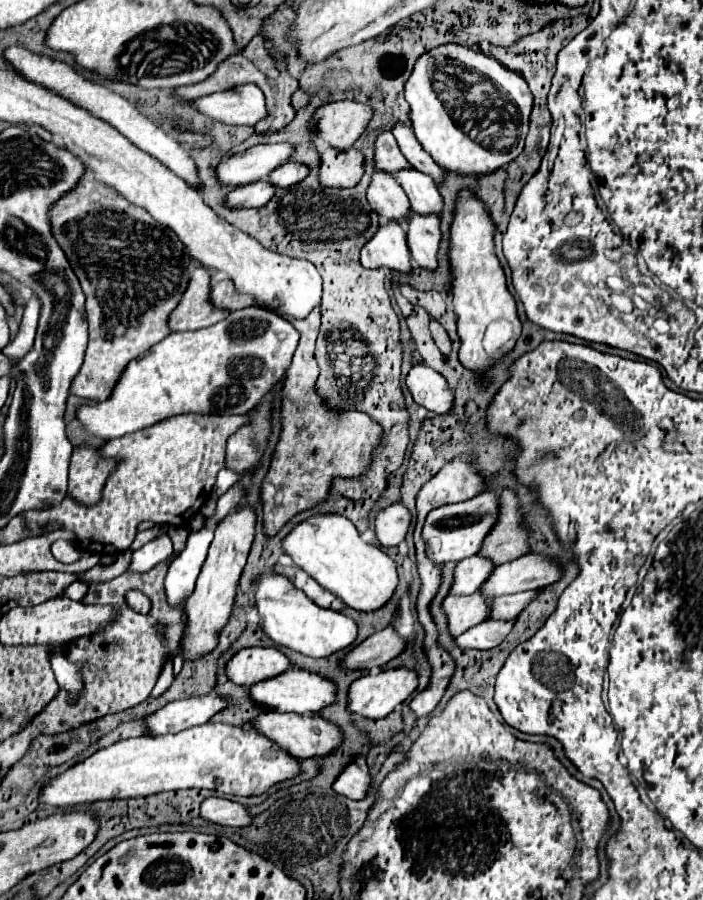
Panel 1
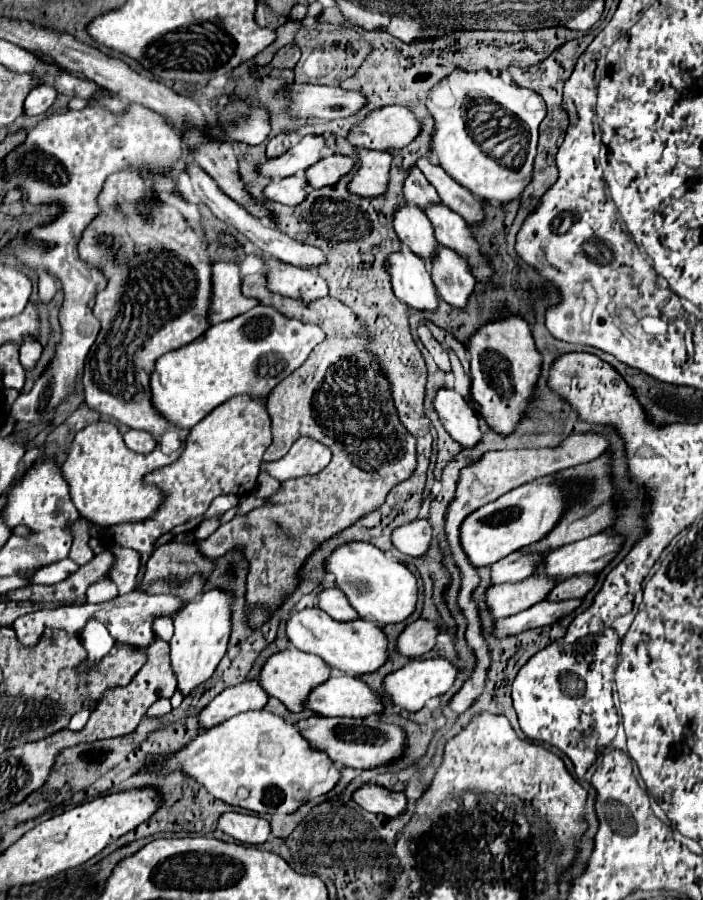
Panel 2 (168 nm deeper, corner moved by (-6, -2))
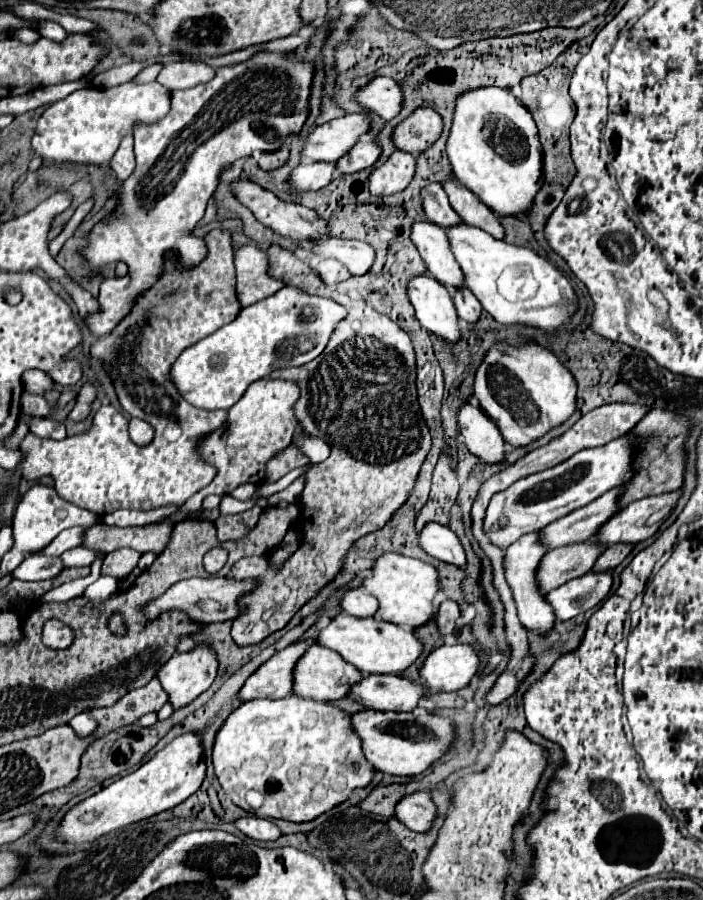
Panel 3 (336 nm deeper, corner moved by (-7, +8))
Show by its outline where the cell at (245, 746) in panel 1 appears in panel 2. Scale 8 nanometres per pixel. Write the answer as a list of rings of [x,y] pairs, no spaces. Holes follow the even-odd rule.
[[[252,710],[238,714],[218,726],[212,726],[208,730],[200,730],[198,736],[194,736],[188,744],[182,748],[152,756],[142,770],[152,770],[158,776],[166,776],[170,772],[182,772],[184,776],[194,778],[200,782],[214,798],[220,798],[232,806],[240,806],[252,812],[270,812],[270,814],[288,814],[294,812],[302,802],[318,798],[332,790],[336,782],[340,780],[338,768],[330,762],[330,758],[312,748],[298,732],[296,724],[288,724],[286,720],[266,712],[266,710]]]

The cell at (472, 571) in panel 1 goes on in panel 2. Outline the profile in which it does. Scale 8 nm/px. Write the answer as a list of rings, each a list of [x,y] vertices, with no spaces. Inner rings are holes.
[[[524,552],[508,554],[490,566],[490,584],[520,582],[534,572],[534,564],[538,564],[538,560],[542,560],[542,556],[530,556]]]

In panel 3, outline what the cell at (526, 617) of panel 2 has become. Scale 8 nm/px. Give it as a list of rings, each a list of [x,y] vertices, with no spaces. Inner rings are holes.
[[[613,570],[587,572],[547,594],[547,602],[553,606],[559,620],[571,620],[581,612],[595,608],[603,602],[613,586]]]

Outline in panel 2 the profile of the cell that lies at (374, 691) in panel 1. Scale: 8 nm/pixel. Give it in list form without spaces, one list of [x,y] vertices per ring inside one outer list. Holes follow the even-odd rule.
[[[428,658],[428,660],[412,660],[404,668],[388,674],[382,682],[382,694],[394,704],[400,706],[406,712],[420,710],[430,698],[436,698],[444,694],[456,678],[456,666],[450,664],[444,658]]]

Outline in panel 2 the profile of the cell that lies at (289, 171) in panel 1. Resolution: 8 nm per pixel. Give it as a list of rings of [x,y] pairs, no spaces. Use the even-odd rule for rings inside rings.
[[[334,154],[334,156],[326,156],[326,158],[318,160],[314,166],[310,166],[306,170],[308,192],[314,190],[314,188],[336,184],[346,172],[352,170],[352,166],[354,166],[352,158],[342,156],[342,154]]]

